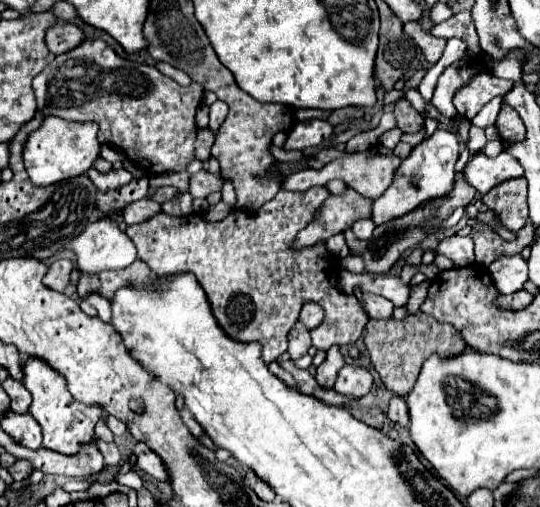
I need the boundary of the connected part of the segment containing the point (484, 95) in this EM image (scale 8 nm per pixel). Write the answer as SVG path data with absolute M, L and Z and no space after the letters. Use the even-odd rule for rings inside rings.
M472 65L472 67L476 69L472 79L454 93L456 111L466 119L472 119L490 99L510 91L510 81L494 77L492 73L484 71L480 65Z

